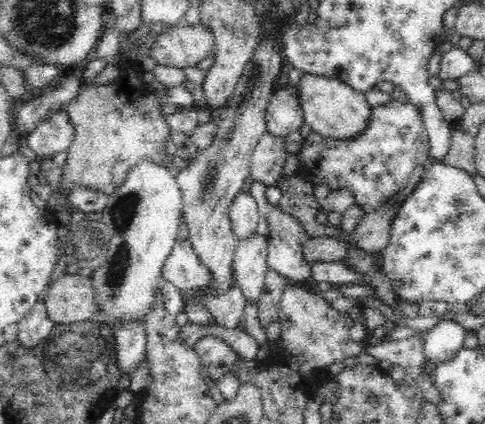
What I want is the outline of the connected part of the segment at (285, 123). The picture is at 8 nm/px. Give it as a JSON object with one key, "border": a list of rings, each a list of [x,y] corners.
{"border":[[[286,85],[275,90],[270,98],[265,119],[267,132],[274,136],[286,137],[299,130],[305,122],[303,110],[297,95],[297,86]]]}

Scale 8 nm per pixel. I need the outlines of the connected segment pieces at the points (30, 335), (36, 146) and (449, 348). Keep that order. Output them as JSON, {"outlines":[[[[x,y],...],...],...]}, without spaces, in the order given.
{"outlines":[[[[44,289],[32,310],[29,310],[18,322],[18,340],[26,350],[32,350],[44,342],[53,329],[54,321],[48,317],[45,298],[47,289]]],[[[60,110],[28,134],[28,145],[38,159],[50,158],[67,150],[74,140],[74,123],[67,111]]],[[[442,319],[427,330],[425,359],[433,364],[450,361],[461,350],[467,329],[452,319]]]]}

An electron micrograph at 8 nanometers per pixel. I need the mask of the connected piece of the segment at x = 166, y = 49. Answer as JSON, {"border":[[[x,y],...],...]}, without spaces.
{"border":[[[182,23],[156,34],[150,49],[150,58],[154,58],[158,65],[186,68],[197,65],[212,54],[214,45],[215,36],[211,28],[201,23]]]}

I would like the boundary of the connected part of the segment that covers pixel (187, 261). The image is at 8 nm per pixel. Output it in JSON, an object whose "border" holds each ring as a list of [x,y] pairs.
{"border":[[[179,237],[171,253],[165,258],[162,278],[182,291],[183,301],[195,299],[194,288],[204,290],[209,295],[207,288],[213,283],[213,276],[199,261],[191,242]]]}

